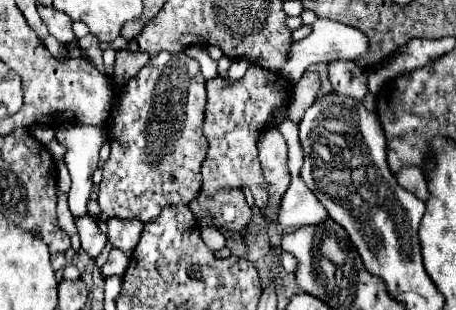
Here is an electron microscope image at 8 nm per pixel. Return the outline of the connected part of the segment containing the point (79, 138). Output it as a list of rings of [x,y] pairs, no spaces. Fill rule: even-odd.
[[[67,123],[61,125],[55,131],[55,139],[67,149],[63,155],[63,163],[69,169],[71,175],[71,191],[69,191],[69,209],[77,217],[81,213],[87,213],[87,201],[91,195],[91,175],[99,165],[99,149],[103,143],[99,143],[99,137],[105,137],[103,125],[81,125],[81,123]]]

